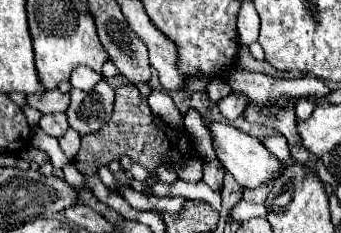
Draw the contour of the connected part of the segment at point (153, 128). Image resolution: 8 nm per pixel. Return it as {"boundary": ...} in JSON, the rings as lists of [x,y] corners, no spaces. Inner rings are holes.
{"boundary":[[[134,84],[116,88],[116,104],[110,122],[106,122],[104,128],[100,128],[98,132],[82,136],[82,146],[74,158],[74,164],[80,172],[92,174],[98,170],[98,166],[104,166],[110,160],[118,160],[122,154],[128,154],[134,162],[146,164],[150,172],[154,172],[154,168],[160,164],[182,164],[196,156],[188,134],[184,130],[172,130],[158,116],[154,116],[148,104],[140,98]],[[146,156],[152,156],[150,162],[146,160]]]}

